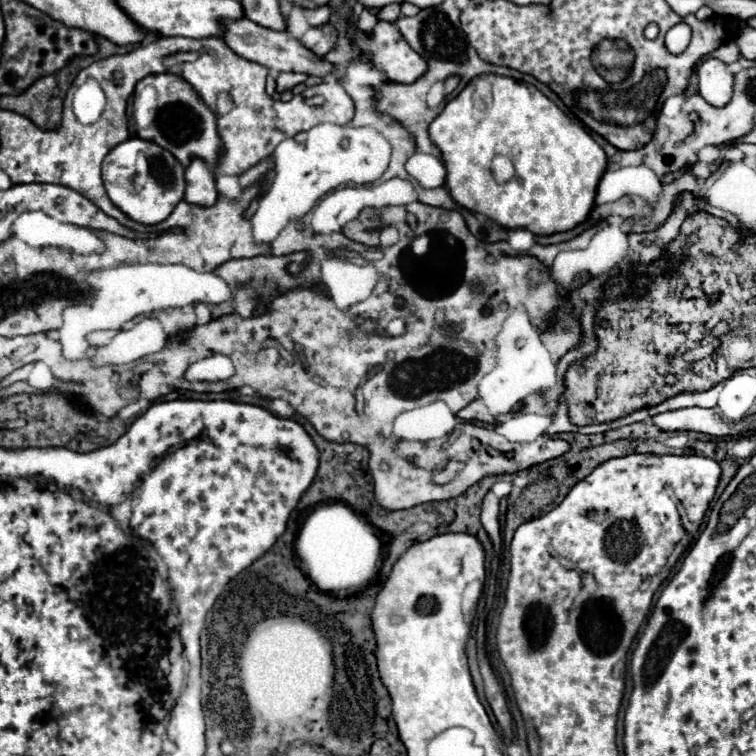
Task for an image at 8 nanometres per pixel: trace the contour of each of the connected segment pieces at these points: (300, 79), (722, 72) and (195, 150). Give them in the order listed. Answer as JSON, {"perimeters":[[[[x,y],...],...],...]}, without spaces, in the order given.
{"perimeters":[[[[278,73],[278,77],[276,77],[276,91],[278,93],[290,91],[298,83],[304,83],[306,79],[308,79],[308,75],[304,75],[304,73]]],[[[708,57],[698,67],[698,79],[700,79],[700,95],[714,107],[728,105],[728,99],[732,99],[732,87],[734,87],[734,75],[728,71],[726,63],[720,59]]],[[[174,73],[148,75],[136,85],[134,119],[138,137],[172,151],[182,167],[188,167],[192,159],[202,159],[210,167],[216,167],[216,159],[224,153],[214,111],[200,99],[196,89],[186,79]]]]}

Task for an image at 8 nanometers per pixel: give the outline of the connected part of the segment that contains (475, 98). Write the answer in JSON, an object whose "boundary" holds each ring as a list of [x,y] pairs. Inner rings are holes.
{"boundary":[[[478,75],[458,97],[446,103],[428,131],[434,145],[442,151],[448,171],[446,189],[458,205],[482,213],[504,229],[526,229],[534,235],[564,233],[590,219],[598,183],[608,167],[606,153],[582,125],[574,123],[534,85],[500,75]],[[496,155],[506,155],[514,163],[516,173],[506,183],[496,183],[492,175],[490,165]]]}

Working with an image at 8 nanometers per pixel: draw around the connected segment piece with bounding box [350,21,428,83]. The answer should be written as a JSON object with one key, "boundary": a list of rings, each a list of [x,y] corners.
{"boundary":[[[378,23],[366,37],[356,37],[356,31],[350,35],[360,55],[368,55],[368,61],[386,71],[394,83],[414,83],[428,71],[428,63],[400,37],[392,23]]]}

